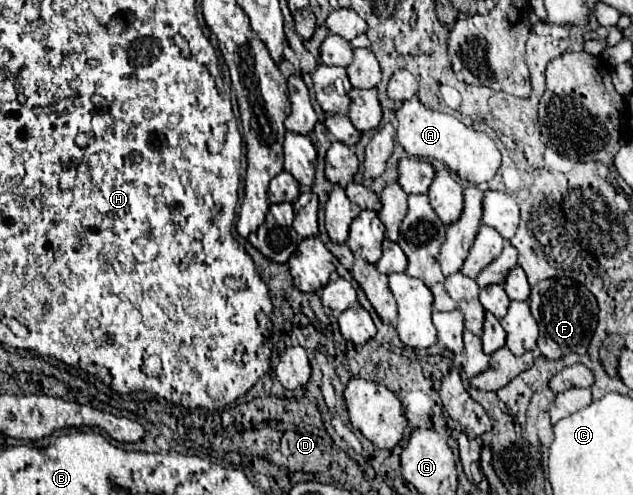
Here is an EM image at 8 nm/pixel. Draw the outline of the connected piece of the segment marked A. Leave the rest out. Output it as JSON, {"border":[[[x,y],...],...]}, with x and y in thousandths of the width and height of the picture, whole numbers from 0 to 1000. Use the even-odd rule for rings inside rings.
{"border":[[[662,200],[640,204],[627,220],[624,232],[627,232],[627,248],[630,248],[627,285],[646,313],[687,317],[697,329],[703,329],[712,345],[719,345],[728,362],[750,370],[750,374],[776,366],[782,358],[782,349],[791,333],[791,309],[788,309],[782,285],[769,269],[738,257],[722,236],[712,236],[712,232],[703,232],[694,224],[681,224],[671,212],[665,212]]]}

